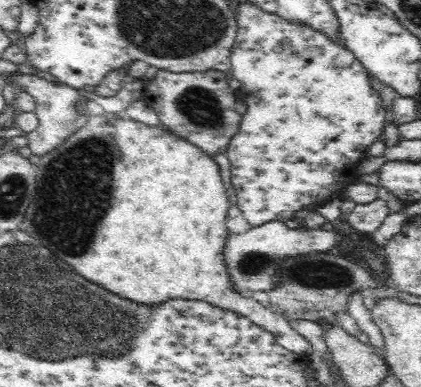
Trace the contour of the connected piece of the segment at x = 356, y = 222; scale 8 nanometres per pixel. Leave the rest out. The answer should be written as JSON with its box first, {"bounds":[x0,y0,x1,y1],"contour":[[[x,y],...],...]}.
{"bounds":[347,197,391,234],"contour":[[[378,197],[366,204],[358,204],[354,212],[348,214],[347,222],[354,232],[369,234],[378,230],[390,215],[391,210],[388,202]]]}

